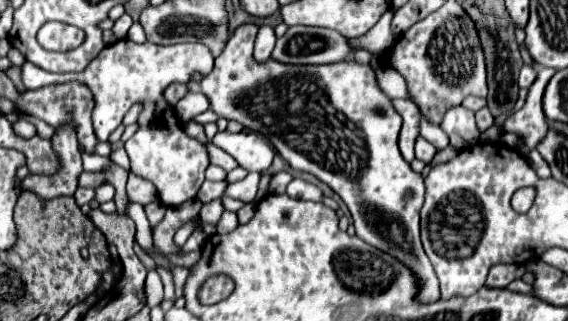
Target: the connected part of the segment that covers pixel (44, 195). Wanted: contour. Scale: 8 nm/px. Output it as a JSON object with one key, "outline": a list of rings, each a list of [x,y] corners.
{"outline":[[[72,123],[56,127],[52,135],[52,149],[60,159],[60,165],[56,173],[52,175],[38,175],[28,173],[20,183],[20,191],[32,191],[40,197],[40,201],[50,201],[64,195],[74,195],[78,187],[78,177],[84,171],[82,169],[82,157],[78,151],[78,139],[76,129]]]}

